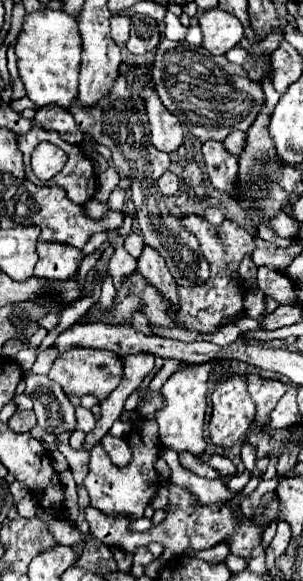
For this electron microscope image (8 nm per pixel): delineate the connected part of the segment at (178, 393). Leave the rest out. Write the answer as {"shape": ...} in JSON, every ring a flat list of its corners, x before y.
{"shape":[[206,362,198,366,188,366,172,374,164,388,162,394,166,398,166,408,156,414,158,426,160,426,160,442,164,448,170,448,178,454,190,452,192,456,200,458,206,450,206,440,204,440,204,412,206,412,206,382,210,376,210,370,214,368,216,362]]}

